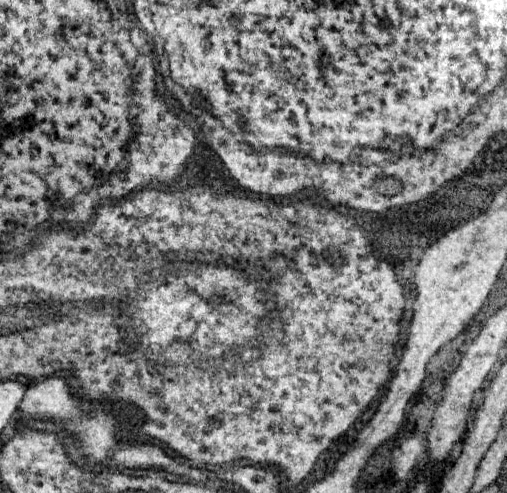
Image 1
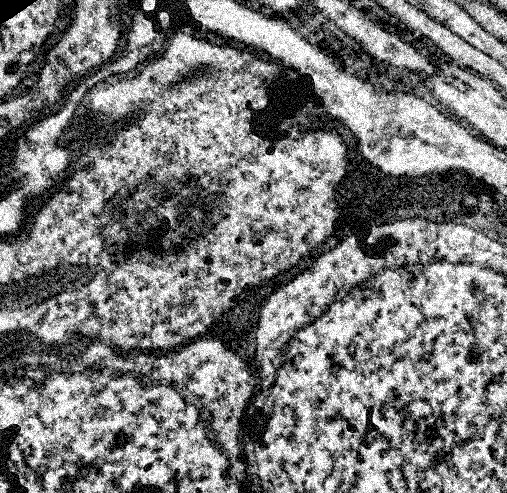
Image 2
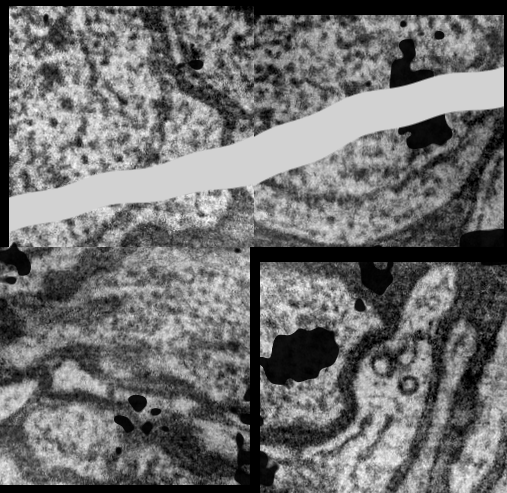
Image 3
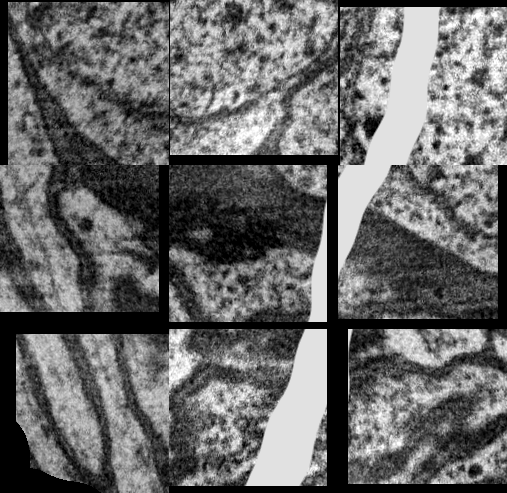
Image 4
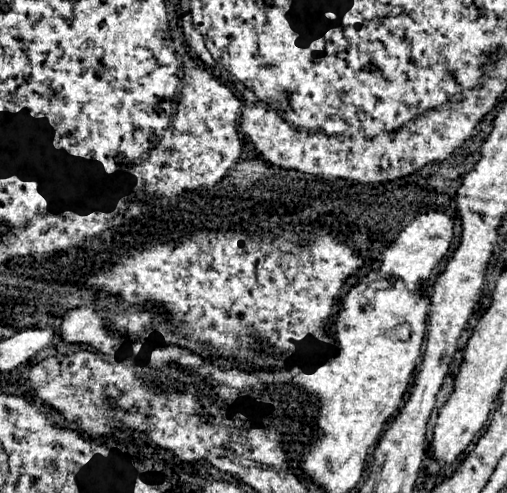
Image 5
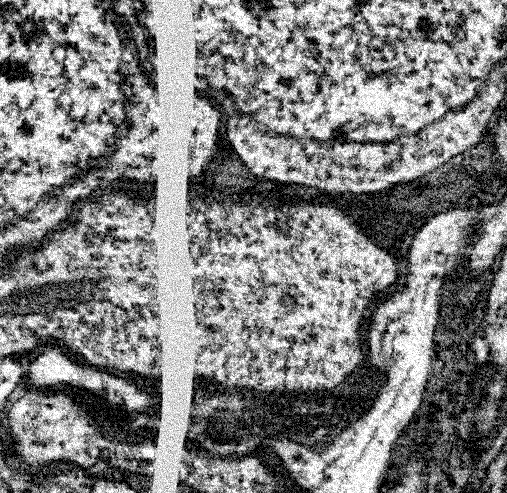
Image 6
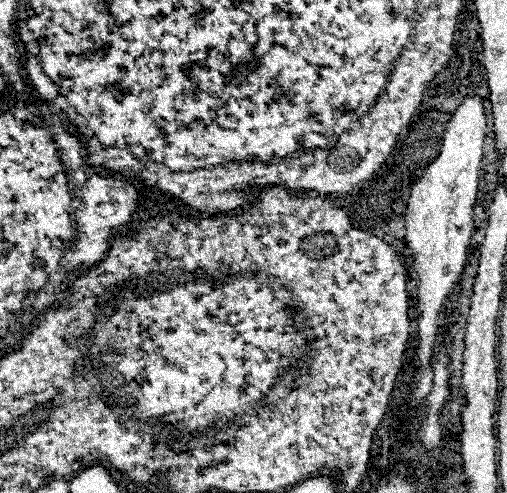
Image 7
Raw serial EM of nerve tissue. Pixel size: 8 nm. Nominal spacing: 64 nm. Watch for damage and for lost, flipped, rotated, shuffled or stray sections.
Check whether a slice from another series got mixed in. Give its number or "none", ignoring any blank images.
none

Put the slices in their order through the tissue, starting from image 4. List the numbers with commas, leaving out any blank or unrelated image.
4, 5, 3, 6, 2, 1, 7

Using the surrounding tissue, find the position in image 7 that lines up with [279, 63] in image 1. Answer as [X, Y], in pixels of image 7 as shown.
[195, 85]

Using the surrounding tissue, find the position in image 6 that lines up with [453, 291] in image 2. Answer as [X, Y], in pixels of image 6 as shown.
[436, 91]

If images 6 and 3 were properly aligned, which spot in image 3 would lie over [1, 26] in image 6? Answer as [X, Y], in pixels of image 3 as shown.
[36, 29]

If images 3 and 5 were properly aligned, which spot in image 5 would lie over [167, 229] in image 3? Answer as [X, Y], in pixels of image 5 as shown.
[166, 179]

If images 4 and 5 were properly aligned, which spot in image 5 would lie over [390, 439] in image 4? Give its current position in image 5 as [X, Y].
[169, 426]

